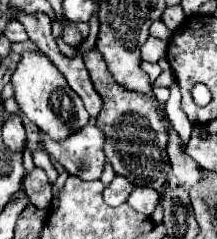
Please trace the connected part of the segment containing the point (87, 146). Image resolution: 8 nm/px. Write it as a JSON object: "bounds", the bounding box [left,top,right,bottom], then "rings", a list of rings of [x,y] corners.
{"bounds":[40,126,106,180],"rings":[[[84,126],[78,134],[70,134],[62,142],[50,142],[40,130],[40,140],[44,150],[54,156],[70,174],[80,176],[82,180],[96,180],[102,174],[106,156],[102,152],[104,134],[96,126]]]}

